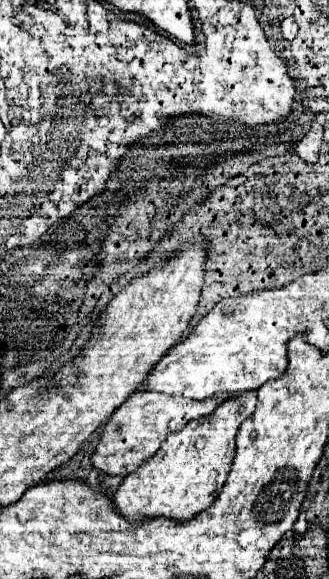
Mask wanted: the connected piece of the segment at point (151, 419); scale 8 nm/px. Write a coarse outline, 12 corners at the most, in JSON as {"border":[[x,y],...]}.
{"border":[[134,392],[100,432],[92,466],[132,474],[168,434],[228,394]]}

